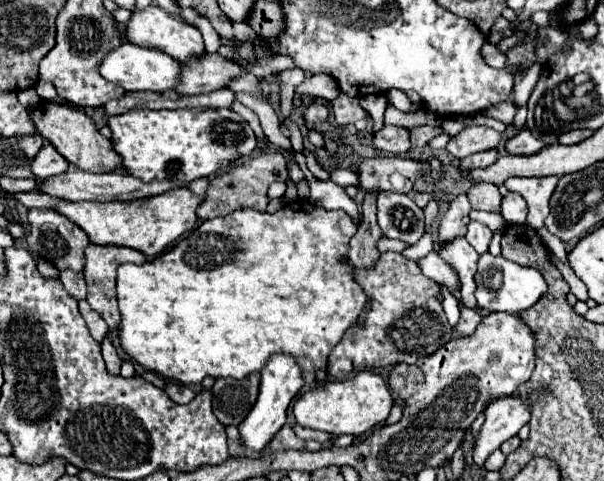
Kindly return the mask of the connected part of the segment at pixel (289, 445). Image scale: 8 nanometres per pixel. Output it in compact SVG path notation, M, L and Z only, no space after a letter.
M284 425L284 427L276 433L276 437L266 445L266 449L268 449L268 451L286 451L286 449L298 449L298 451L302 451L302 449L306 449L306 441L298 439L298 437L294 435L292 427Z

